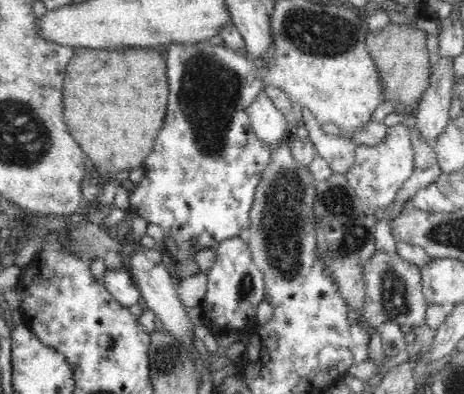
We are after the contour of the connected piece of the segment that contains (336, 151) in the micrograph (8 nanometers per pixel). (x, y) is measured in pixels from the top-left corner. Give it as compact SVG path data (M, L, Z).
M302 107L302 124L308 129L310 142L317 149L316 155L323 157L333 171L345 174L354 165L357 145L344 135L328 135L320 128L321 123L312 112Z

